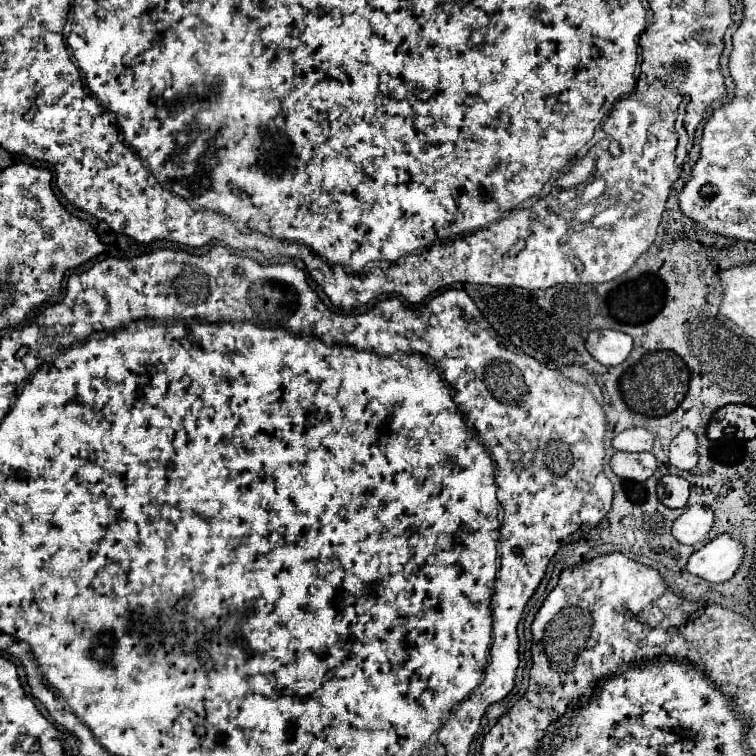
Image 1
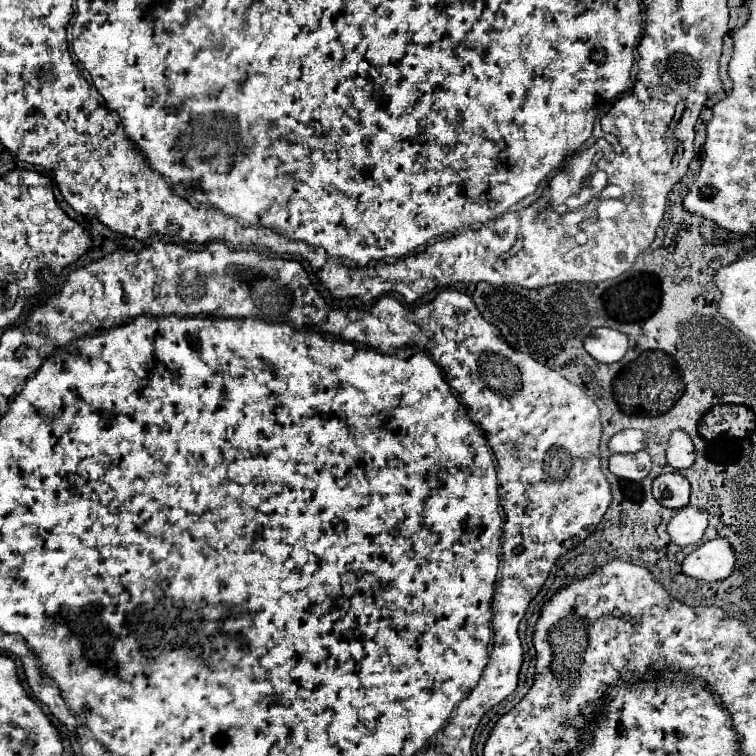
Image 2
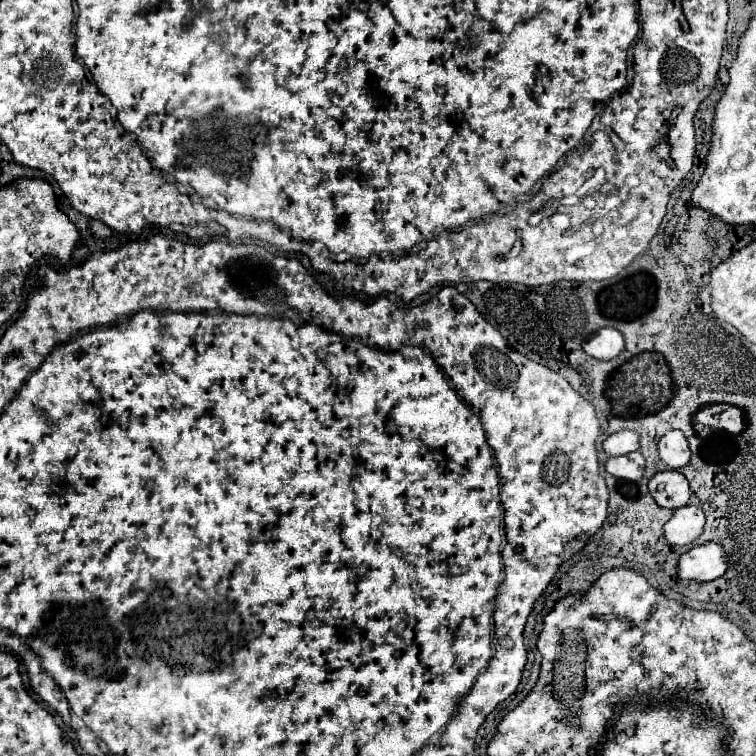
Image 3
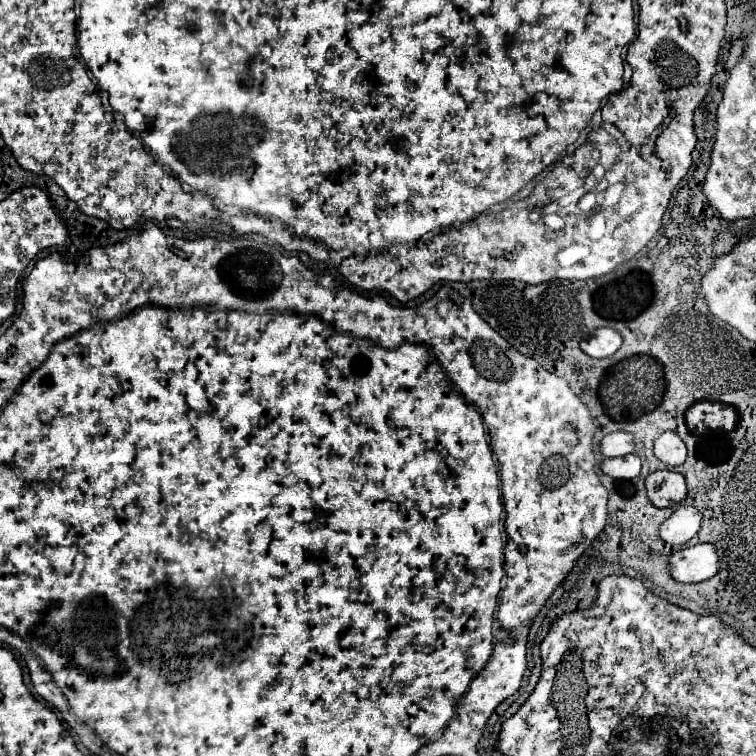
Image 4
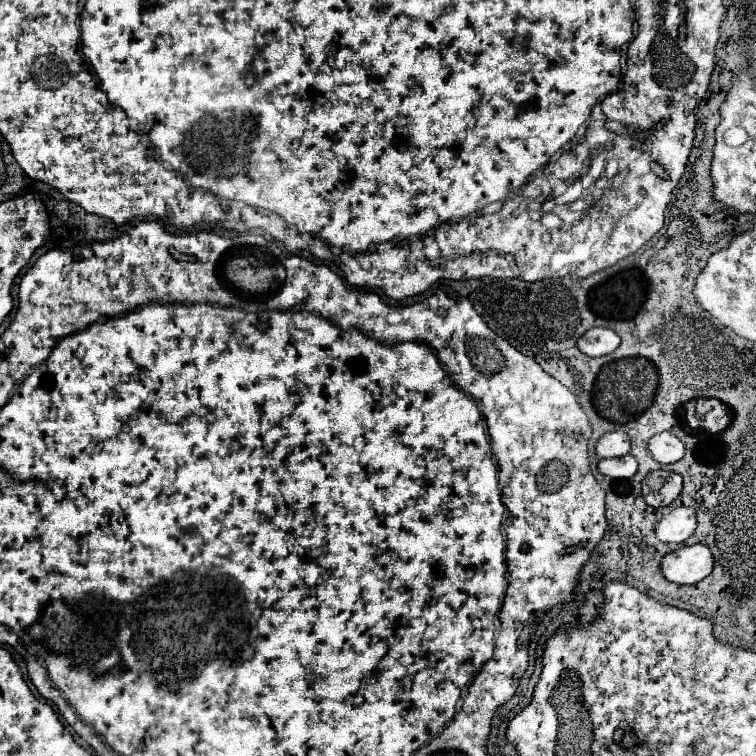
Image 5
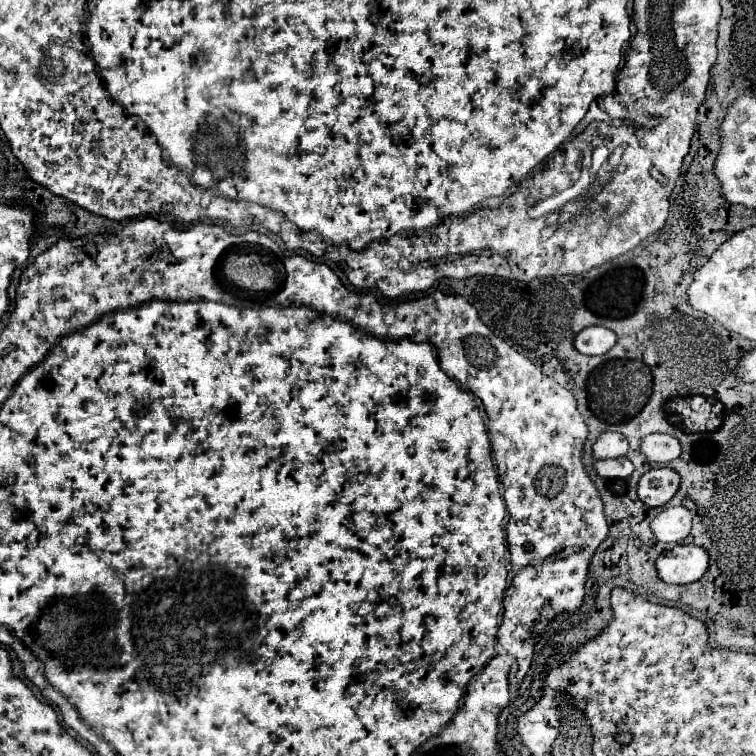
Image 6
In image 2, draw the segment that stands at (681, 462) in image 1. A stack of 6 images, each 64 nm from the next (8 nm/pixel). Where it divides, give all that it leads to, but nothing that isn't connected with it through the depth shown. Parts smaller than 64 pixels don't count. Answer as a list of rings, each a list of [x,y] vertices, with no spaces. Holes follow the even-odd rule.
[[[674,432],[666,444],[668,464],[676,470],[690,468],[694,464],[694,444],[686,432]]]

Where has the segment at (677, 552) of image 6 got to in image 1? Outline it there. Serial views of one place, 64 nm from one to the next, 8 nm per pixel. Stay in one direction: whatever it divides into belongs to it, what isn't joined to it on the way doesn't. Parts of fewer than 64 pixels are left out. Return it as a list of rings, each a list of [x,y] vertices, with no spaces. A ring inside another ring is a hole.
[[[720,534],[704,548],[694,552],[688,560],[688,572],[706,582],[724,582],[736,574],[744,560],[744,544],[730,536]]]

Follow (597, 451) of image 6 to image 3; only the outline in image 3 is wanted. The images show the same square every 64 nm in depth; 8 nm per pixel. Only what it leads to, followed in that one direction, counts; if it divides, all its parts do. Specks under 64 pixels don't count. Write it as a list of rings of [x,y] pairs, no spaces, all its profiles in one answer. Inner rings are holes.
[[[620,430],[610,434],[604,440],[604,450],[608,456],[618,456],[618,454],[630,454],[634,450],[640,450],[640,434],[634,430]]]

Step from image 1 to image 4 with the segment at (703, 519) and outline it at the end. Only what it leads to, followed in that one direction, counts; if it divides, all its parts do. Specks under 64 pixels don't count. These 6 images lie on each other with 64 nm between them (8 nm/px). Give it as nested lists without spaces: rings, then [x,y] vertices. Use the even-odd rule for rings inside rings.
[[[680,504],[672,516],[660,526],[660,538],[672,546],[682,546],[696,536],[702,524],[702,514],[694,506]]]

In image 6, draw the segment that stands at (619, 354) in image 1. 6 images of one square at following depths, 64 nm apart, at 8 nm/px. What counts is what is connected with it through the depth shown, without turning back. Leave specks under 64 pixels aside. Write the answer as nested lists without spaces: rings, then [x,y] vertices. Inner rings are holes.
[[[590,326],[584,328],[574,338],[574,348],[586,356],[600,356],[606,354],[616,344],[616,334],[604,326]]]

